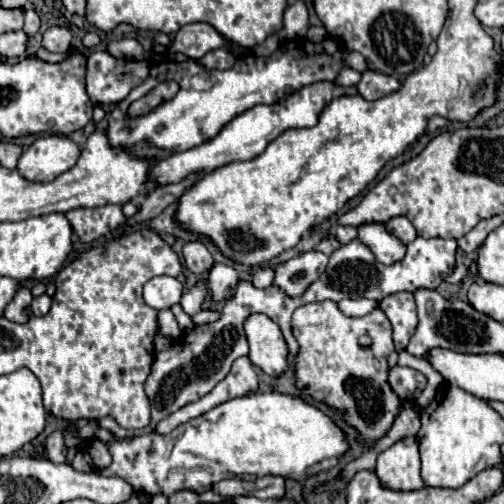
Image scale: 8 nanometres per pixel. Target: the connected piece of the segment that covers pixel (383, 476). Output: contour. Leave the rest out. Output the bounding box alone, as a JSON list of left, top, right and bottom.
[376,438,424,490]

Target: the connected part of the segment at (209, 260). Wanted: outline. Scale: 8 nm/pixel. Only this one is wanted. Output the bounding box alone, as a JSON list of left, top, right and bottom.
[184,238,214,274]

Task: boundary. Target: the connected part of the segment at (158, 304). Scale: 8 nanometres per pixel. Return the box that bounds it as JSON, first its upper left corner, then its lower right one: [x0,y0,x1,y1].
[144,276,184,310]

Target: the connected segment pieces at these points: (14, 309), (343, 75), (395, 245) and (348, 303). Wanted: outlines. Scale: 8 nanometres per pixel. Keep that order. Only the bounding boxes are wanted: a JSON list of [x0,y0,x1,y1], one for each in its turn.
[[4,286,32,322],[334,68,362,86],[358,224,406,264],[338,298,378,316]]

